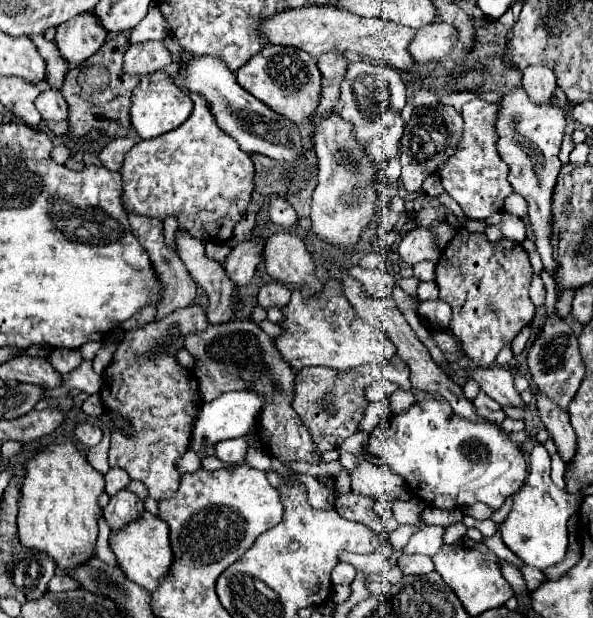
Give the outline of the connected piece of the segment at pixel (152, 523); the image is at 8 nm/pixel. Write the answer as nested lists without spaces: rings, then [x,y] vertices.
[[[150,512],[144,514],[142,520],[134,522],[132,526],[126,526],[122,532],[112,534],[110,536],[110,548],[116,554],[116,560],[120,564],[120,568],[124,570],[124,574],[140,584],[142,588],[154,592],[158,590],[160,582],[164,576],[168,576],[170,566],[174,562],[174,552],[170,546],[170,528],[164,520],[152,516]]]

